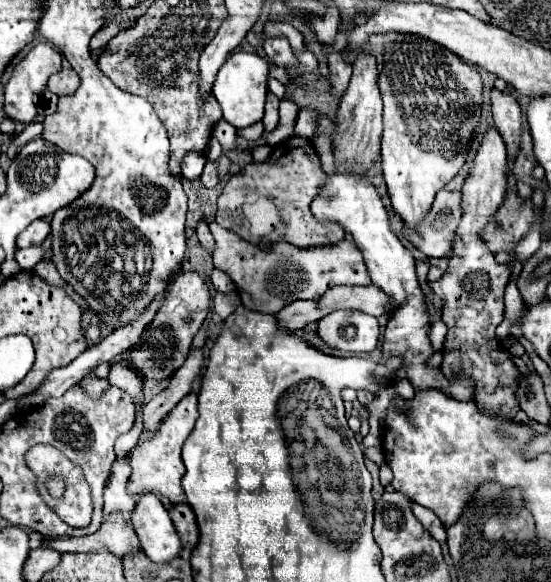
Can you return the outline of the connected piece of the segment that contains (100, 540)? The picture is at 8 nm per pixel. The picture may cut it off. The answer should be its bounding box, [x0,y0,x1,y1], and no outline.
[43,513,139,557]

